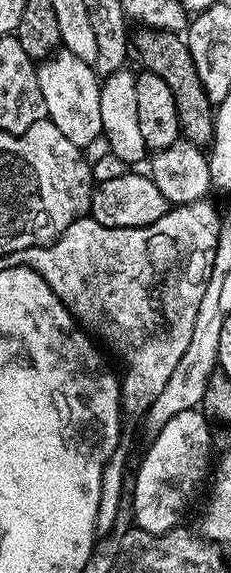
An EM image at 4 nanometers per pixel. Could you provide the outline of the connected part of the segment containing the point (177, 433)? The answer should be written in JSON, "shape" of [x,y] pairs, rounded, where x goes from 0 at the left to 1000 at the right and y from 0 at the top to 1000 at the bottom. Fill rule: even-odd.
{"shape":[[[818,714],[753,724],[645,771],[649,780],[597,815],[584,836],[576,831],[563,853],[576,911],[593,921],[693,932],[775,914],[779,899],[857,857],[853,848],[900,832],[922,775],[909,750],[905,736],[870,716]]]}

